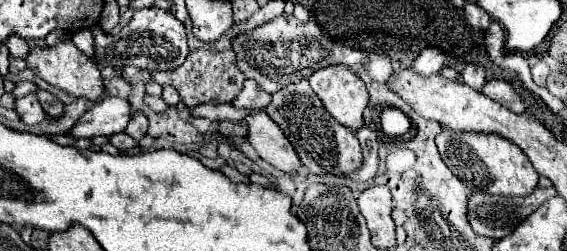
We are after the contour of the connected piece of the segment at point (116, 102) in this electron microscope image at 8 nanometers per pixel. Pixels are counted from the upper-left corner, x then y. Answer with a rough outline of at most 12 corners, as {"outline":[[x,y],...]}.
{"outline":[[108,96],[70,130],[74,138],[110,136],[132,118],[128,100]]}

